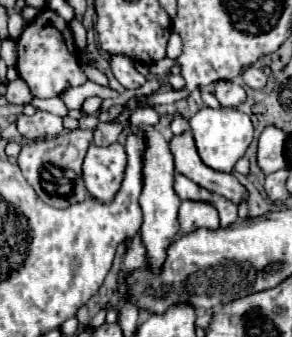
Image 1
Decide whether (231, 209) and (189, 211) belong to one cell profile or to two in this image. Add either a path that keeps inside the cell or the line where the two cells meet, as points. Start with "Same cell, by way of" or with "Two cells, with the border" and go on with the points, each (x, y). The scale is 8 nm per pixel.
Two cells, with the border (213, 204), (214, 208), (218, 211), (221, 227)

